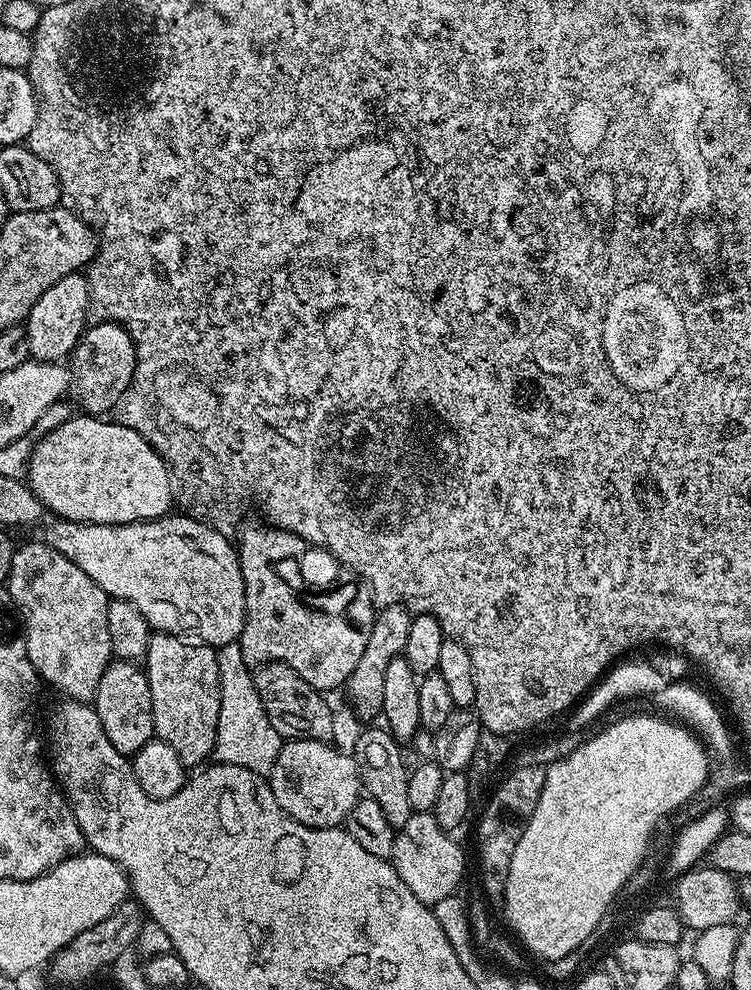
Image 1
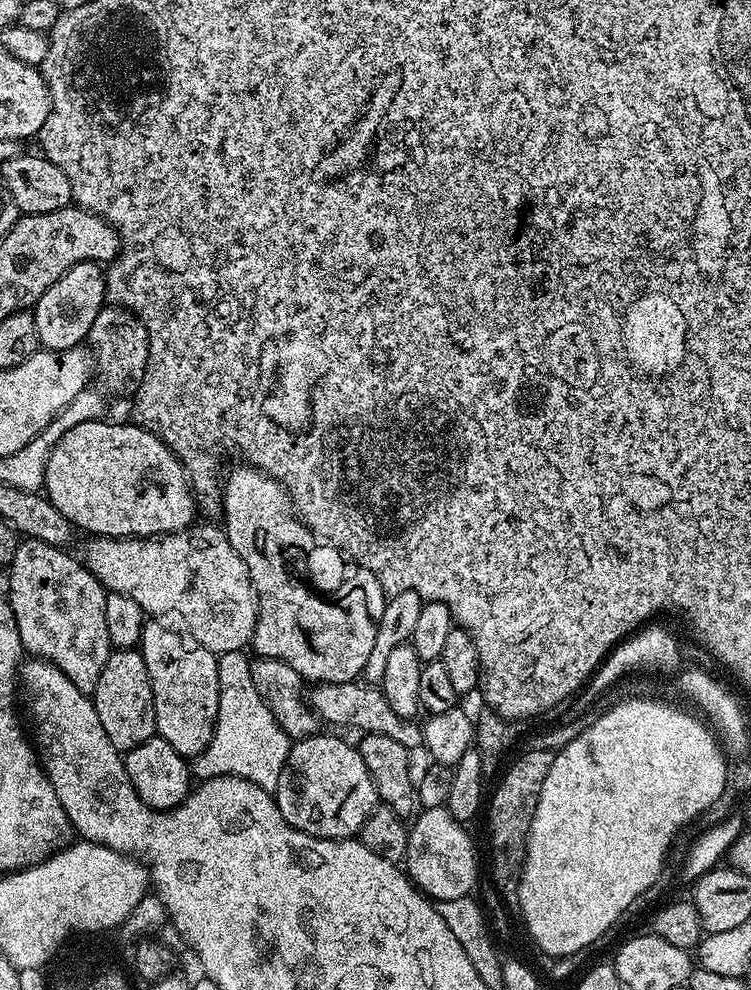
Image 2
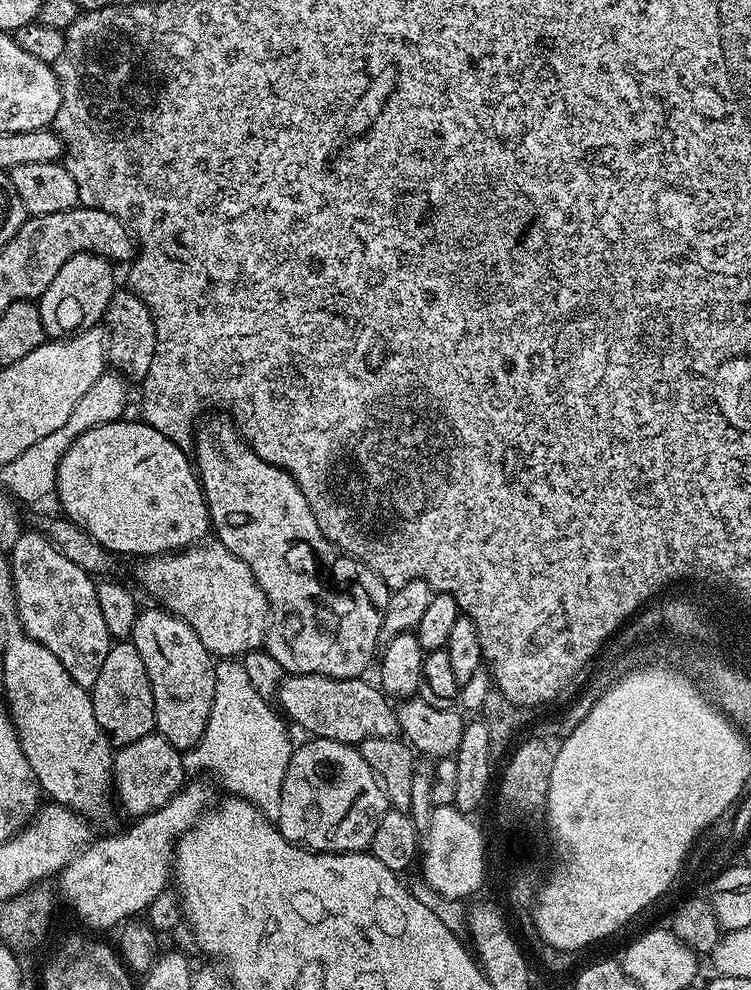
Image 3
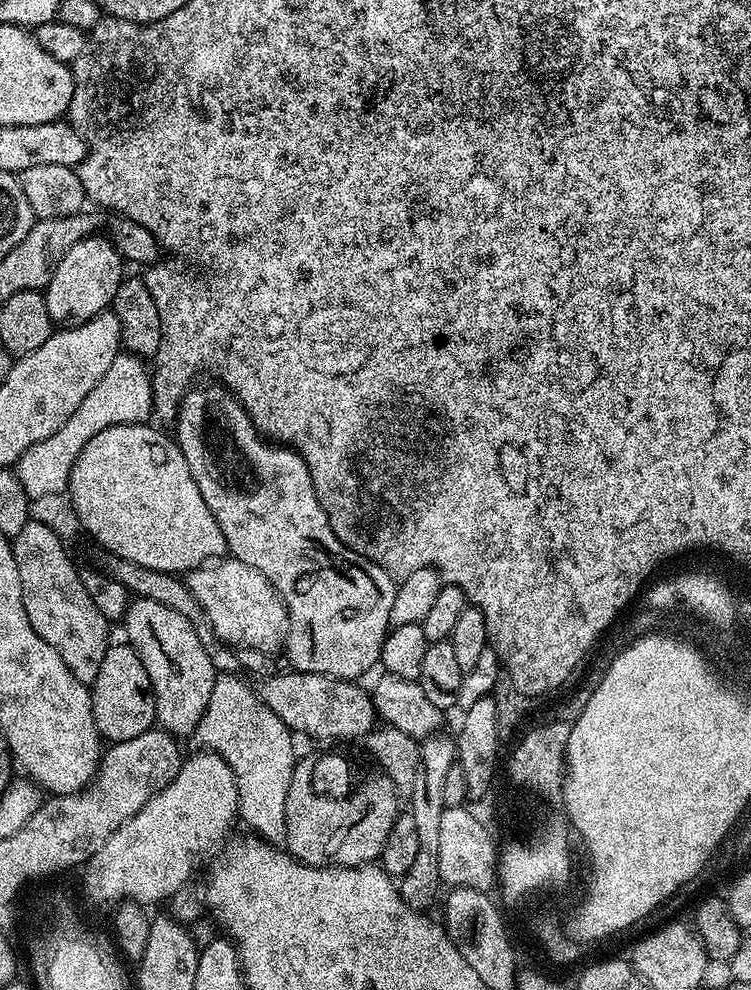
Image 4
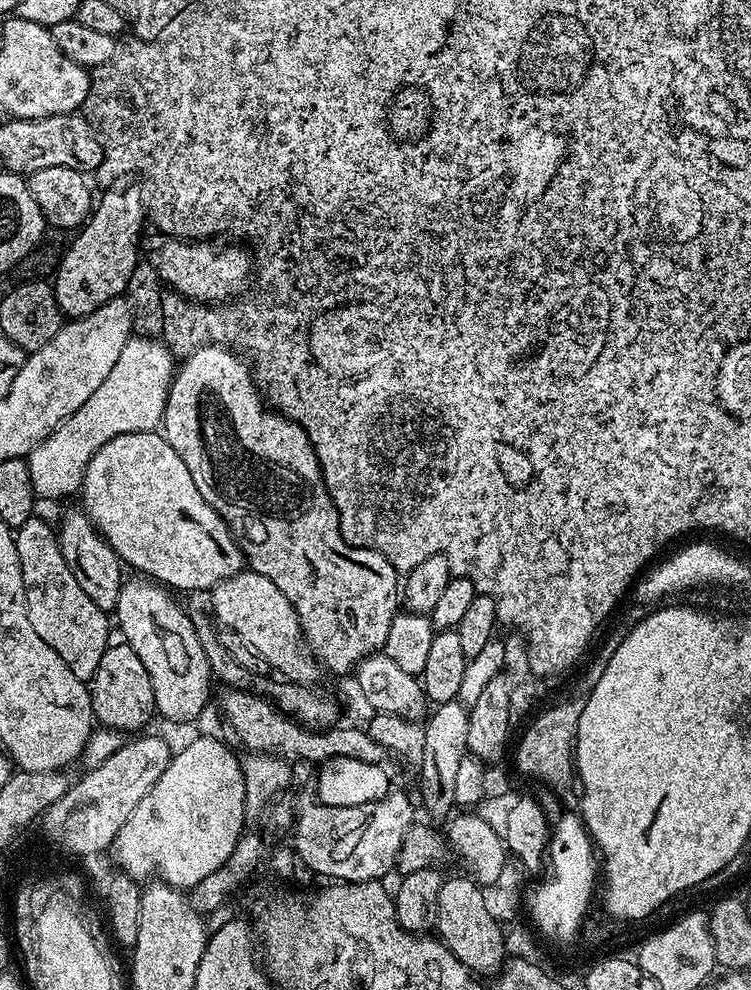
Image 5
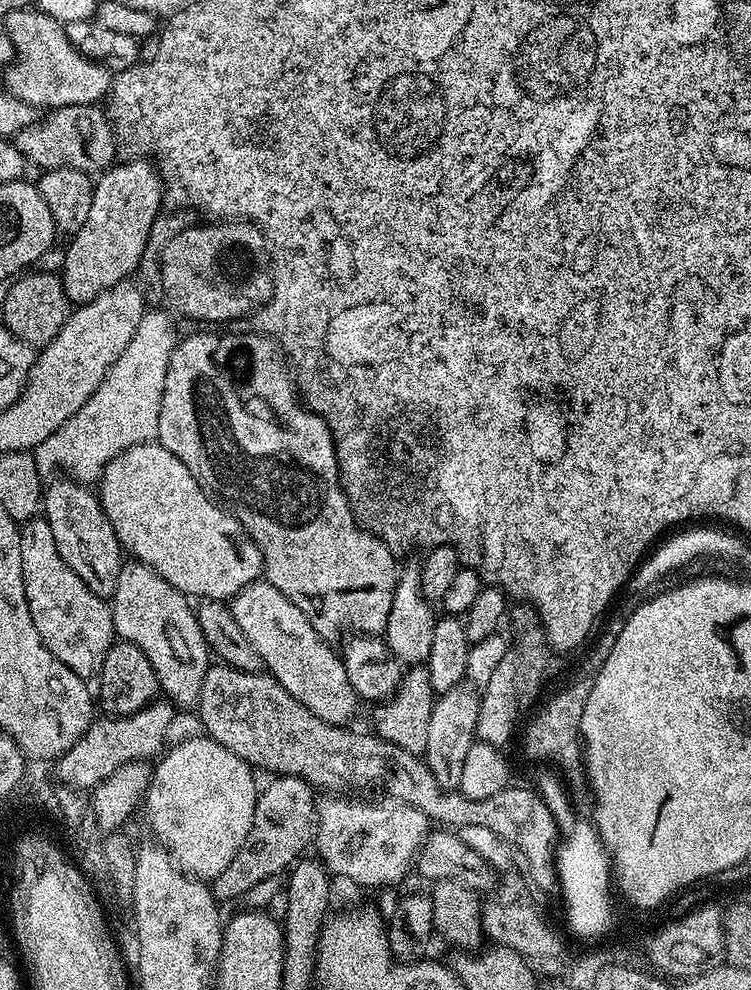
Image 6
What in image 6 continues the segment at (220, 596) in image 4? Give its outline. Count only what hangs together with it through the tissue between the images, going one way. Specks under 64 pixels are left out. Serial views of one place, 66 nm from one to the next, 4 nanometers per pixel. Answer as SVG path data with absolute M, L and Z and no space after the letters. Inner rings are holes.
M261 578L232 597L230 607L242 634L246 634L254 650L262 654L265 669L296 701L327 724L348 726L353 723L358 697L350 686L343 659L329 641L316 633L306 614L302 614L282 590Z

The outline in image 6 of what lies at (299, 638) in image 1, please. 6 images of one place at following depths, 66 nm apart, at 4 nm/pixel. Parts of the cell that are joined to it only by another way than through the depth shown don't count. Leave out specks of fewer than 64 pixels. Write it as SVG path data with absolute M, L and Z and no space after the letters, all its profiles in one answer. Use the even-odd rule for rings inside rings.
M208 331L212 332L200 332L197 336L186 337L185 340L183 337L172 351L162 390L162 410L158 414L158 442L163 448L170 450L170 454L174 454L174 458L178 458L178 462L182 462L186 470L190 470L190 474L194 474L196 481L219 507L225 508L243 526L264 559L263 579L282 590L282 594L286 594L286 598L290 598L290 602L294 602L294 606L298 606L298 610L306 614L310 626L314 626L320 637L329 642L336 642L343 632L348 631L356 634L383 633L390 618L390 606L398 579L398 567L396 568L396 560L392 557L395 555L393 549L383 544L374 533L367 532L357 524L354 510L348 504L348 493L340 485L341 466L336 457L336 441L332 439L332 431L328 428L327 422L302 403L298 395L298 385L286 363L285 353L272 337L263 334L219 336L216 333L219 331Z

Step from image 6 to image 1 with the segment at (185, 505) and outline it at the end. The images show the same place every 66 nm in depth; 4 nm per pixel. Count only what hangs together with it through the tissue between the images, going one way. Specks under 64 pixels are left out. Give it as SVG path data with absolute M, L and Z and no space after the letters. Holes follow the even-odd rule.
M74 414L66 422L62 422L62 426L58 426L58 430L50 430L45 436L39 437L28 463L26 473L28 487L32 489L32 492L41 500L45 509L53 517L62 520L73 520L79 524L133 524L134 522L142 522L143 520L157 520L160 516L169 515L174 508L174 481L167 460L162 459L157 454L154 446L150 442L146 442L146 438L142 438L142 434L138 434L138 430L130 430L124 424L109 420L108 418L101 418L99 416Z

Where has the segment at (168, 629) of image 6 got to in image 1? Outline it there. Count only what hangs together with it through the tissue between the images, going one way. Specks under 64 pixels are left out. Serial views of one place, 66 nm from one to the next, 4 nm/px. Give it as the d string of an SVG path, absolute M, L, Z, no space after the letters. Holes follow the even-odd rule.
M153 631L150 638L146 671L150 702L154 706L155 739L171 746L188 770L203 765L215 750L220 704L216 653L217 649L213 645L189 642L180 634Z

